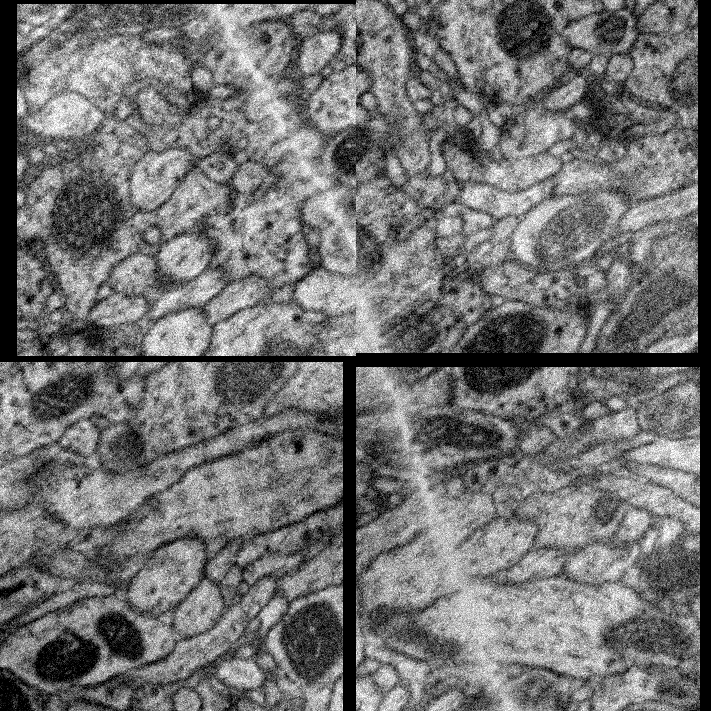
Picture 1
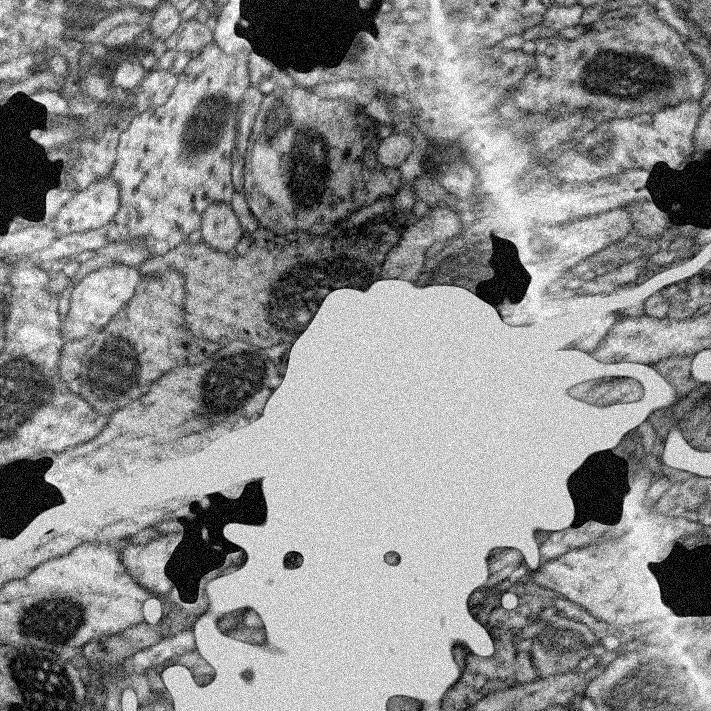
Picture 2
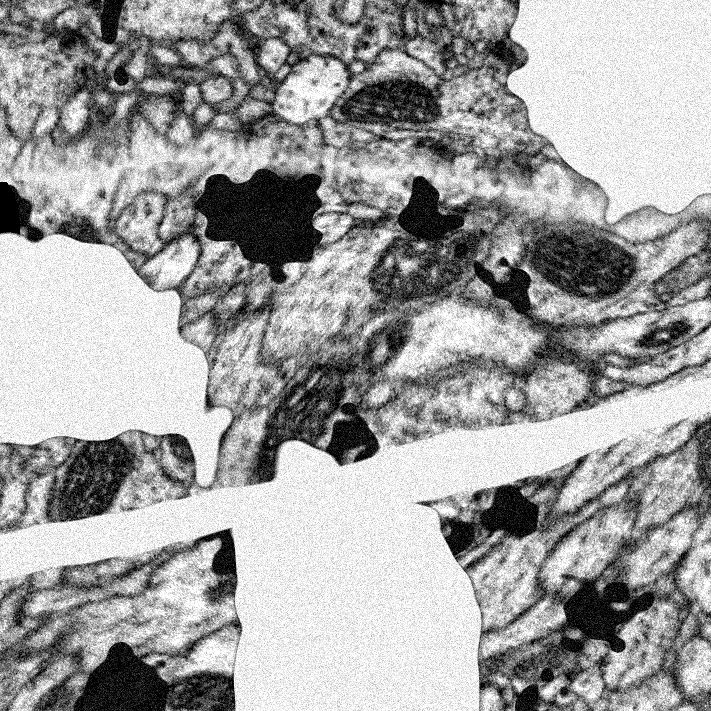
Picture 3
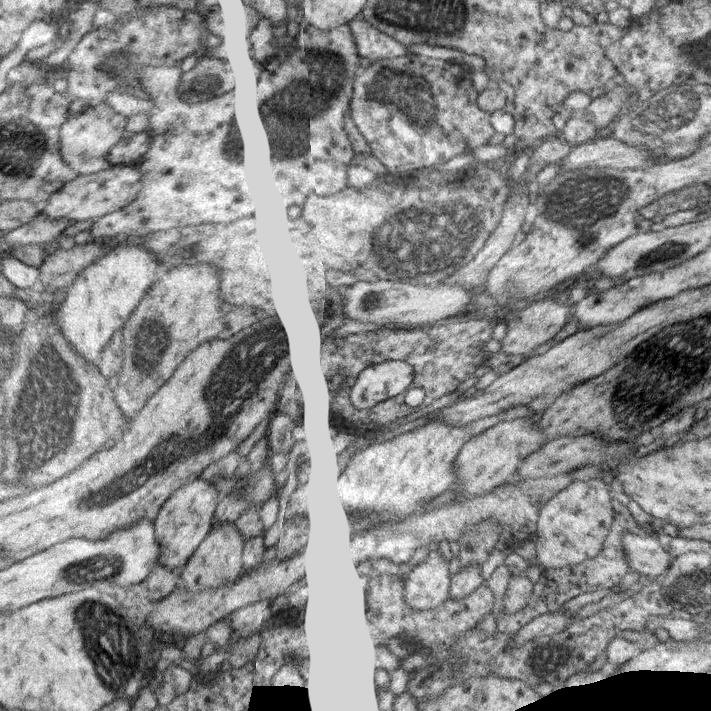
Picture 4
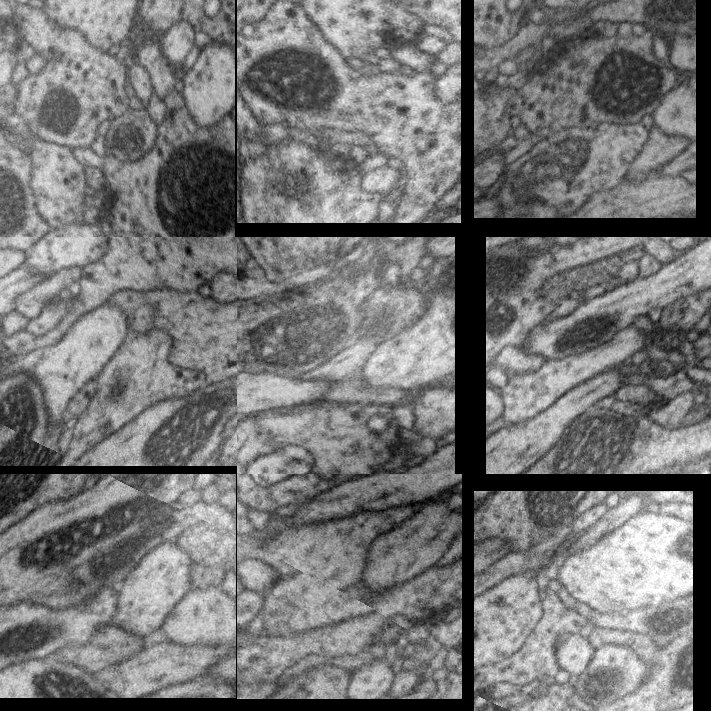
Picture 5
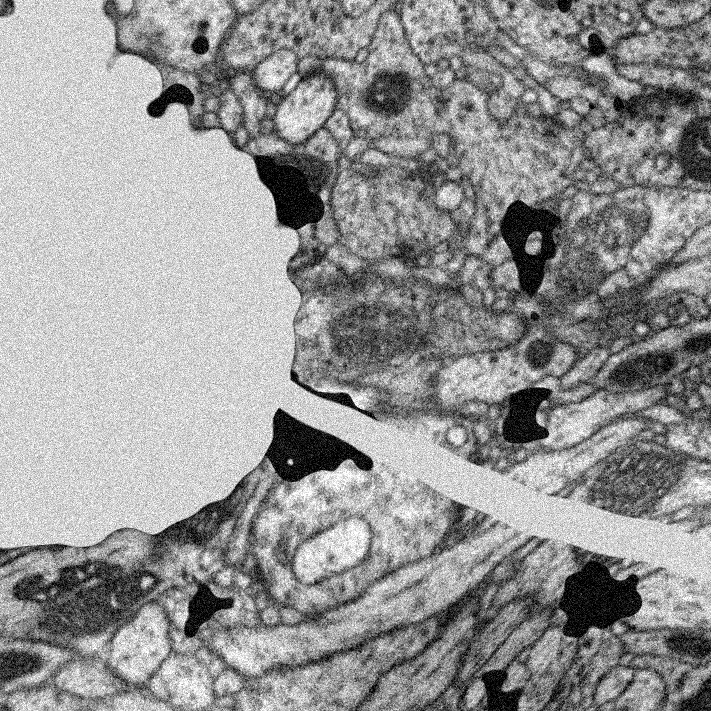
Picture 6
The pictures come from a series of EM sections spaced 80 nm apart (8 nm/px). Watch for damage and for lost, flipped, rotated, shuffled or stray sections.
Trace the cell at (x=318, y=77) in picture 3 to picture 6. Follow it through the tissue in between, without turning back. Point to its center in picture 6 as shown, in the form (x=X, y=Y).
(x=301, y=116)

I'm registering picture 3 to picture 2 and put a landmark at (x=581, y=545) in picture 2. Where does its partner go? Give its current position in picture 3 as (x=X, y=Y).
(x=707, y=530)

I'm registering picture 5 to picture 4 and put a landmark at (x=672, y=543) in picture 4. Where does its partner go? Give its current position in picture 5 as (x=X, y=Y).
(x=594, y=632)

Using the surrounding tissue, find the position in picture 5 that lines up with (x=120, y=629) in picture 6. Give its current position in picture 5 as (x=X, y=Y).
(x=119, y=588)

